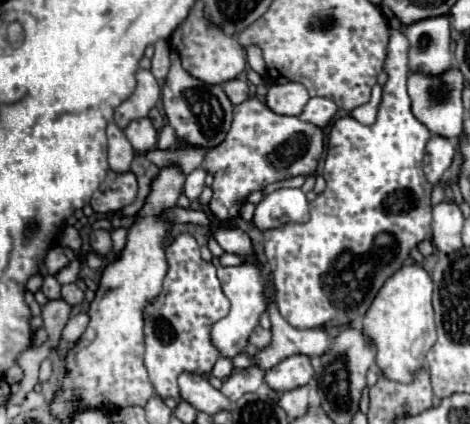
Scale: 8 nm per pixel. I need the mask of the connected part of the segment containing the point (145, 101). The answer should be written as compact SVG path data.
M137 70L137 88L135 92L115 110L115 122L119 128L125 128L131 120L145 118L149 110L157 104L161 96L161 86L149 70Z

